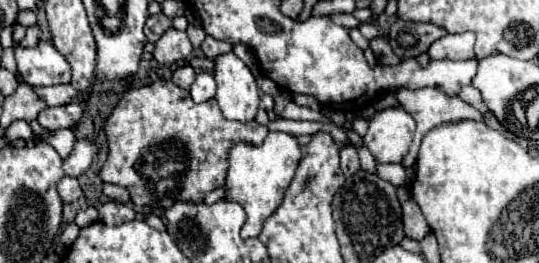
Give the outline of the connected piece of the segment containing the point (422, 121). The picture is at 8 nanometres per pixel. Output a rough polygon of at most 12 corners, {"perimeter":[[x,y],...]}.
{"perimeter":[[397,88],[393,94],[417,122],[409,154],[413,166],[421,140],[447,122],[483,120],[459,96],[441,90]]}

